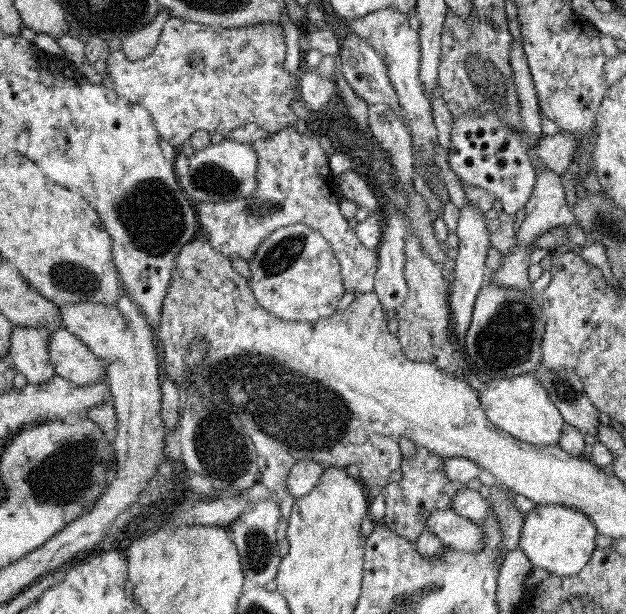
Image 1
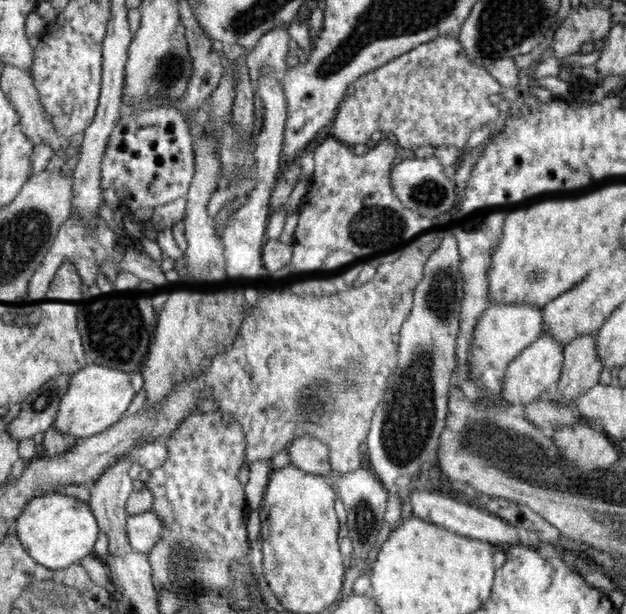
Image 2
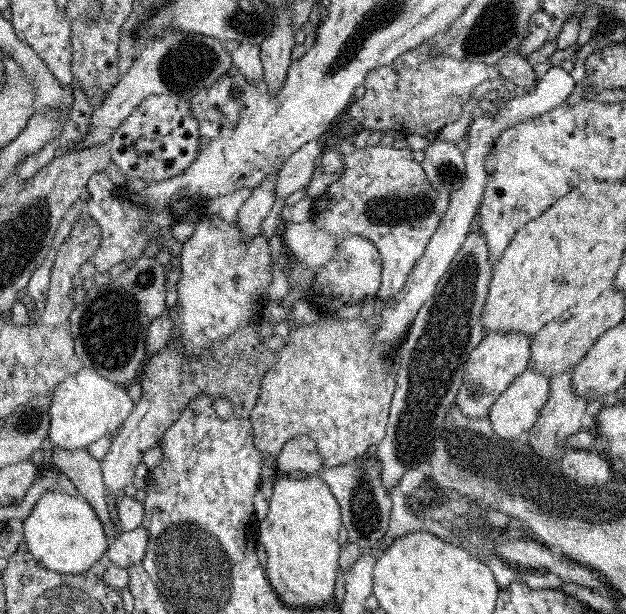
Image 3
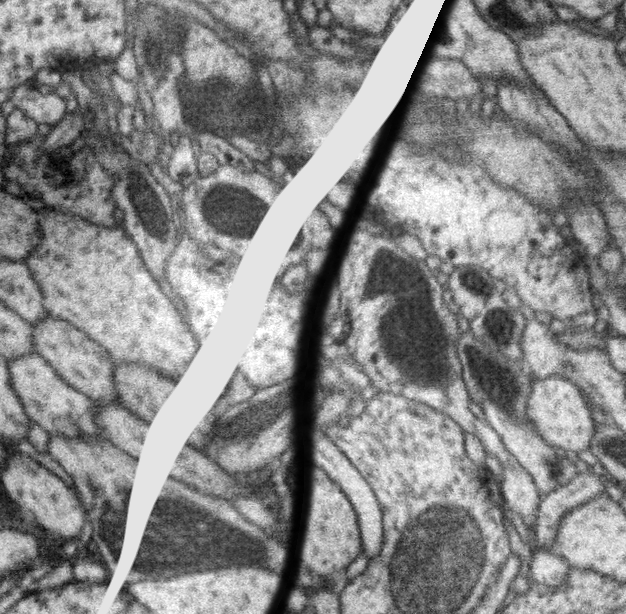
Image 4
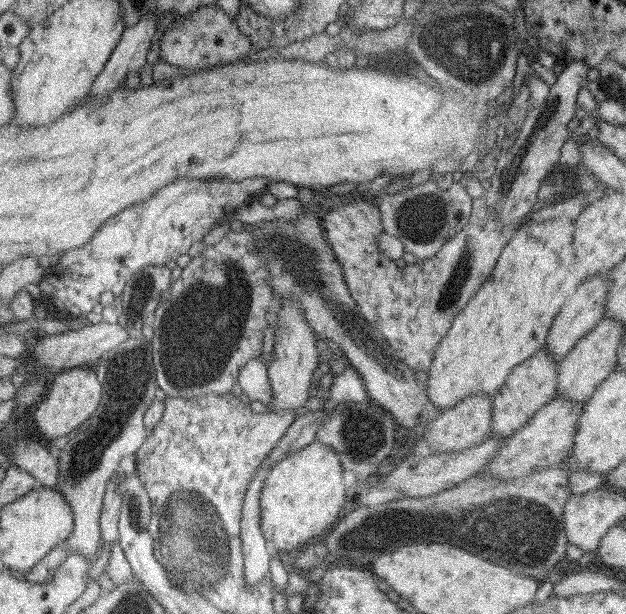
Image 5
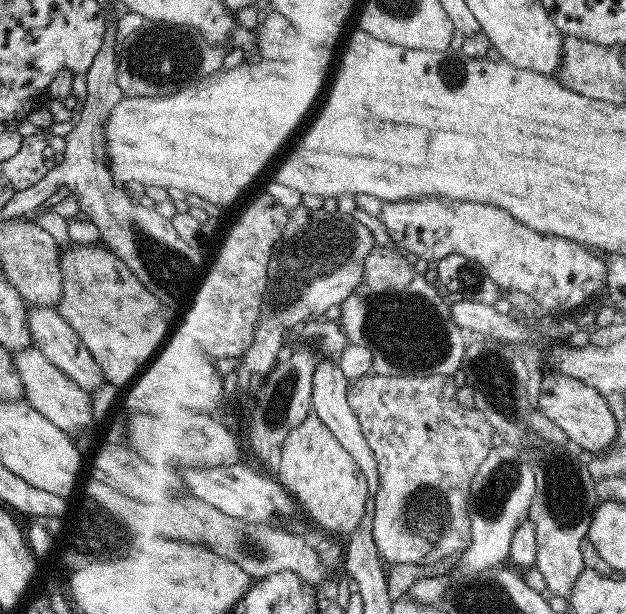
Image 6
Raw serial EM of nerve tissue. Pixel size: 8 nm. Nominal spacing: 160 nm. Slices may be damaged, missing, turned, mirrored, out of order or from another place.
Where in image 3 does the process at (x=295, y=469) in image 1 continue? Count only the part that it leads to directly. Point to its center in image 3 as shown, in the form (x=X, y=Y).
(x=300, y=454)

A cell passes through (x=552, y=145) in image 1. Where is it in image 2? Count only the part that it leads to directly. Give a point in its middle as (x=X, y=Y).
(x=17, y=84)

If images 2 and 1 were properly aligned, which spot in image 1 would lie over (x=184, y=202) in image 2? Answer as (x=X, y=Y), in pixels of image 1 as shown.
(x=445, y=183)

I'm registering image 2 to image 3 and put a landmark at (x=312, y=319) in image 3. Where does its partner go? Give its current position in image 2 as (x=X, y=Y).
(x=300, y=295)

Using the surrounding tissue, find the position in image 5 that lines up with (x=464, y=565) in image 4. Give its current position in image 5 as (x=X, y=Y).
(x=169, y=552)

